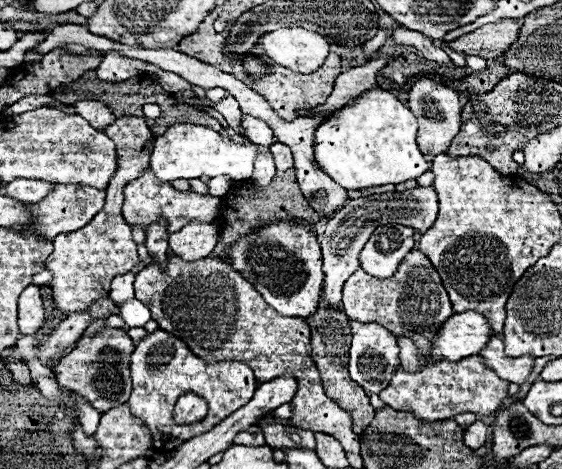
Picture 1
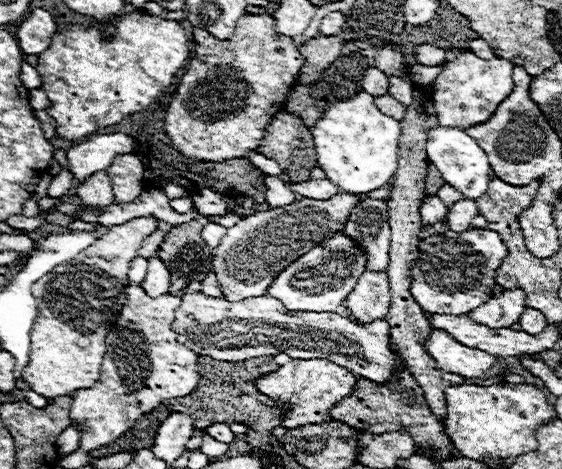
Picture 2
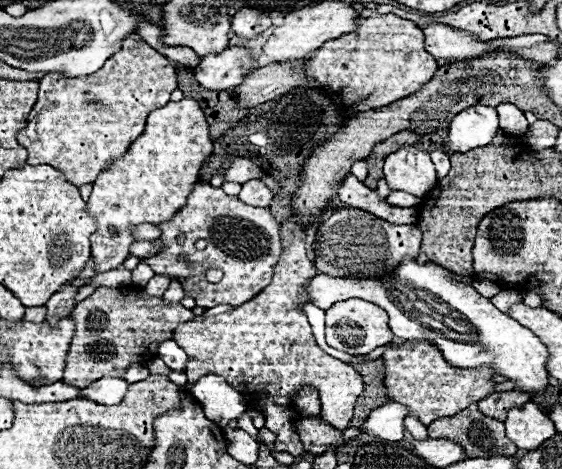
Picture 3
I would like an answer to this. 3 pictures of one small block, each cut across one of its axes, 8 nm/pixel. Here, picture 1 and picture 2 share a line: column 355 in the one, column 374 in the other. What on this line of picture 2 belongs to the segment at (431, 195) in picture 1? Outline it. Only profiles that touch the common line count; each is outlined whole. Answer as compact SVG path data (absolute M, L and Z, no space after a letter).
M364 198L346 222L344 234L350 236L366 252L366 270L384 272L388 266L390 248L390 226L388 226L388 206L382 200Z

